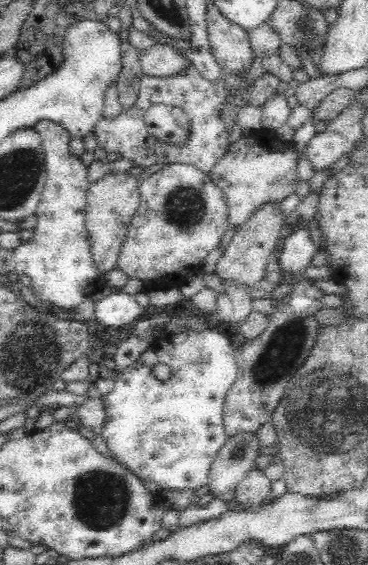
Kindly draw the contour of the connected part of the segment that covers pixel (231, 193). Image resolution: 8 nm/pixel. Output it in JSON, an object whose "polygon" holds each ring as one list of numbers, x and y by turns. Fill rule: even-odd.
{"polygon":[[272,133,264,134,260,138,239,136,207,174,224,195,227,224,238,228,246,224,262,206,279,204,289,194,294,193,300,181,296,166,291,145]]}

